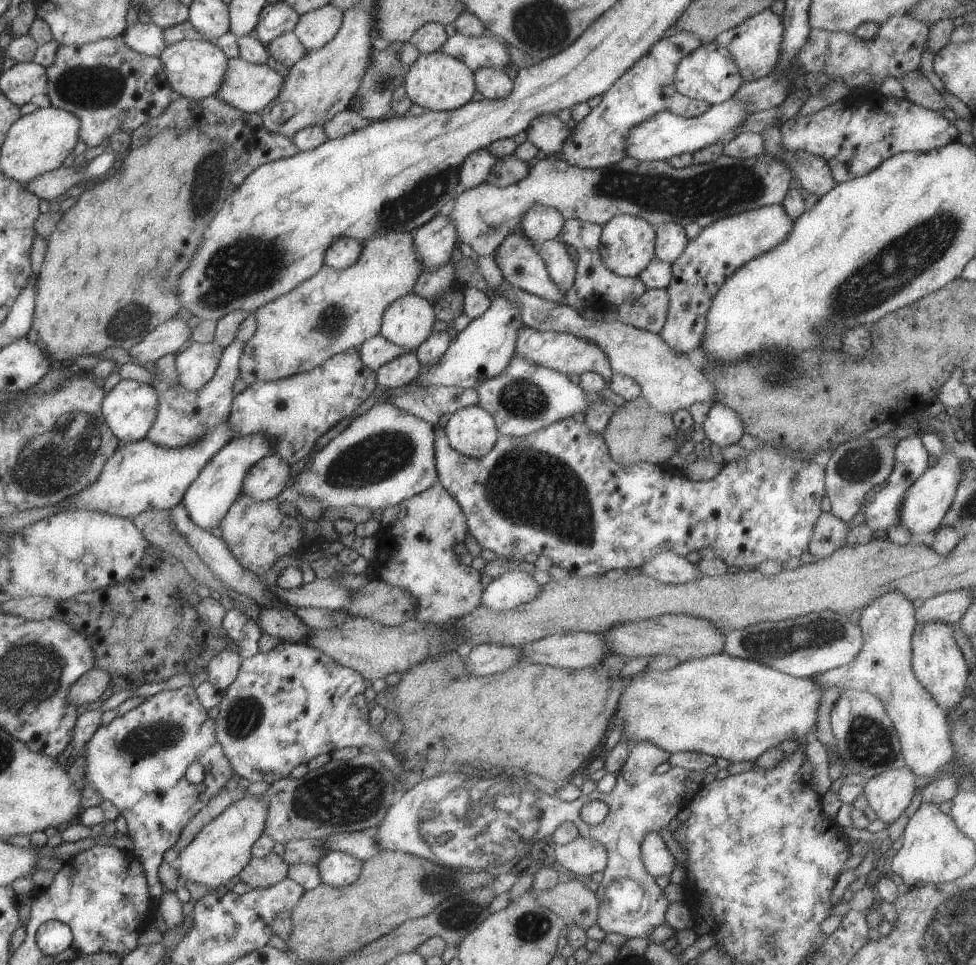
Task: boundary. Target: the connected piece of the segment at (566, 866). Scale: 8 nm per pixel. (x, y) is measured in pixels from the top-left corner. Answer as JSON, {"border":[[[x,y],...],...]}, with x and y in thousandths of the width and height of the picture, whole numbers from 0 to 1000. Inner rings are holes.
{"border":[[[592,866],[567,879],[571,898],[587,908],[605,908],[619,903],[622,893],[620,878],[610,869]]]}

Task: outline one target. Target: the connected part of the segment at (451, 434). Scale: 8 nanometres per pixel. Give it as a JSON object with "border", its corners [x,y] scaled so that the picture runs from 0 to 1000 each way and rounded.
{"border":[[[483,420],[462,428],[455,442],[460,462],[481,475],[493,475],[503,466],[510,446],[503,430]]]}

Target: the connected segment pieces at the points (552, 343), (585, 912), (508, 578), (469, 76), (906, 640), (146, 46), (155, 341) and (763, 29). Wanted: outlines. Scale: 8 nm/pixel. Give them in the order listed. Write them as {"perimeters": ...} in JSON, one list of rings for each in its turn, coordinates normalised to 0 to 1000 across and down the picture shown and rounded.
{"perimeters":[[[[535,338],[529,344],[528,366],[548,377],[570,383],[571,385],[585,390],[585,388],[608,384],[615,388],[622,396],[625,395],[627,387],[622,368],[613,356],[603,351],[589,348],[585,345],[574,345],[569,343],[549,343],[548,341]]],[[[590,910],[572,914],[567,920],[557,923],[548,923],[545,918],[542,922],[551,938],[568,945],[581,959],[602,963],[612,956],[611,926]]],[[[522,592],[497,607],[492,618],[492,626],[506,633],[516,633],[542,624],[550,616],[553,607],[539,593]]],[[[453,52],[440,56],[429,55],[427,61],[414,77],[412,85],[417,102],[438,115],[461,115],[483,104],[487,95],[485,76],[470,61]]],[[[913,612],[898,620],[881,632],[879,650],[883,668],[880,676],[870,686],[834,701],[832,706],[841,717],[856,711],[898,721],[920,763],[926,794],[942,808],[957,803],[968,791],[974,790],[977,777],[970,738],[957,726],[934,695],[933,660],[938,648],[935,628],[922,613]]],[[[139,22],[129,27],[123,36],[130,50],[156,59],[161,59],[170,47],[166,30],[155,22],[151,25]]],[[[173,331],[162,336],[145,353],[132,361],[134,375],[153,379],[171,366],[180,367],[195,355],[195,343],[190,333]]],[[[783,8],[765,21],[758,23],[755,27],[736,35],[733,42],[750,56],[761,85],[769,85],[792,75],[800,40],[799,17],[794,16],[788,8]]]]}

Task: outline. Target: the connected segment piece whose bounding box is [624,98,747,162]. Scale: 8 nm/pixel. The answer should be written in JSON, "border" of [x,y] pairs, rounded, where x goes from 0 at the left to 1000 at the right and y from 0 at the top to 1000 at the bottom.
{"border":[[[751,102],[736,109],[727,109],[720,118],[705,123],[695,121],[679,113],[661,122],[655,128],[647,131],[640,140],[639,159],[642,163],[650,164],[655,168],[682,167],[690,161],[708,160],[724,150],[746,143],[760,127],[764,118],[765,116],[758,111],[758,107]]]}

